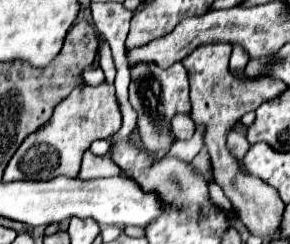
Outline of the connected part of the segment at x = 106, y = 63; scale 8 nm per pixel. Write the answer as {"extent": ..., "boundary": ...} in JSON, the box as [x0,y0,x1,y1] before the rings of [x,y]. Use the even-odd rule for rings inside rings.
{"extent":[100,43,116,83],"boundary":[[[100,43],[100,67],[106,75],[106,83],[114,83],[114,75],[116,75],[116,69],[114,69],[114,63],[112,63],[112,55],[110,55],[110,47],[108,43]]]}

